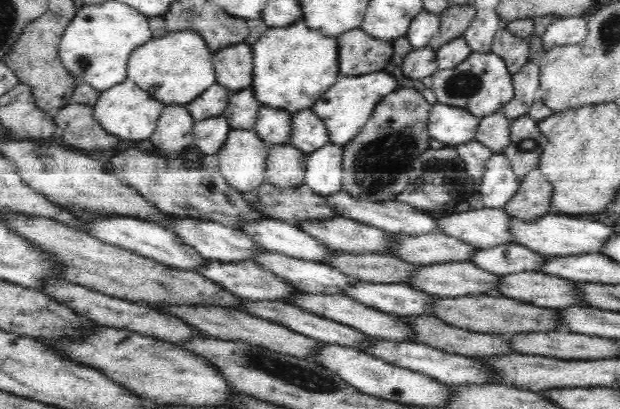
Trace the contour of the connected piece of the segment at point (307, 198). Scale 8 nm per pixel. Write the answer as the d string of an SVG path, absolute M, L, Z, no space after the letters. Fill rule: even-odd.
M265 182L261 187L257 187L253 191L243 191L242 195L245 202L253 209L264 213L269 218L281 221L286 220L288 223L299 228L301 227L301 223L307 223L307 221L329 221L329 218L339 216L326 203L325 197L321 197L321 195L313 192L305 184L297 187L297 189L278 189Z

